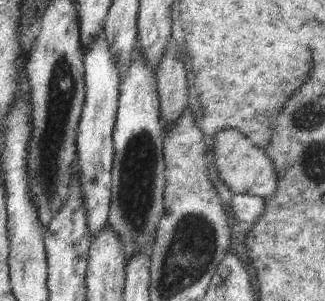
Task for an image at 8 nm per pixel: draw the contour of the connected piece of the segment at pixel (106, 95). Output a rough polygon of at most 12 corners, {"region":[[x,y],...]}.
{"region":[[103,33],[84,55],[78,125],[93,239],[110,225],[122,75]]}

